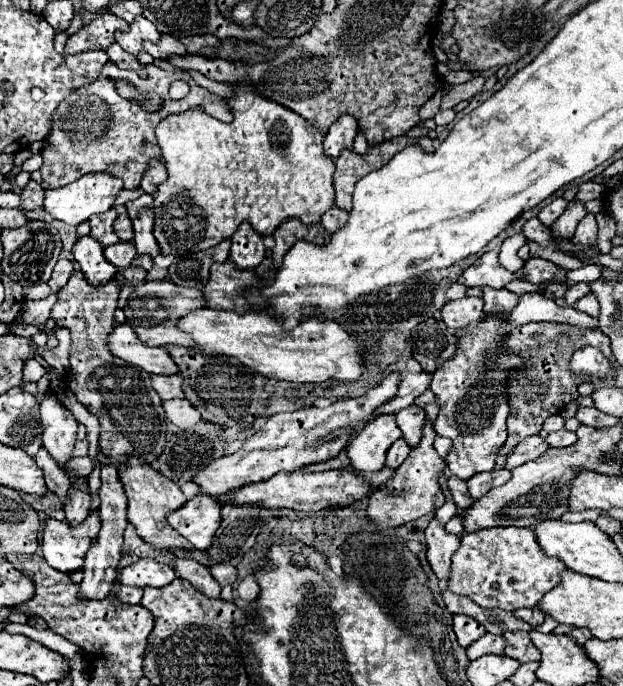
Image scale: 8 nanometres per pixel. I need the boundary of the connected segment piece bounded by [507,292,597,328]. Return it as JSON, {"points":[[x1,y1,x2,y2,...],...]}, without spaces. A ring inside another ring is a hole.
{"points":[[539,292,521,294,519,304,513,308,513,312,507,314,507,318,513,326,523,326,529,322,563,322,579,328,595,328,597,324,597,318,591,318,589,314,579,312,571,306,561,308]]}

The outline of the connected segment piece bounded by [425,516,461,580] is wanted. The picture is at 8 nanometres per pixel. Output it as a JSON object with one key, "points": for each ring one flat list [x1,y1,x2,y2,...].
{"points":[[435,516,427,530,425,530,425,544,427,544,427,560,431,568,435,570,439,580,449,578,449,568,451,568,451,554,457,550,461,536,449,534,445,526,439,522]]}

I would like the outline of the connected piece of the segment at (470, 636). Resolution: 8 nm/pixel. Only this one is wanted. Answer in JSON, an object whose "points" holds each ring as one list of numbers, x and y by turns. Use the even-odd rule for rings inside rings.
{"points":[[453,616,453,630,457,634,459,646,463,648,471,646,475,640,479,640,485,634,485,628,469,616]]}

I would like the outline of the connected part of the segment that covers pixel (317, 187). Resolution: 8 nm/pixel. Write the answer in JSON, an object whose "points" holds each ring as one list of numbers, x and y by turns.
{"points":[[235,84,233,96,225,98,233,114,233,122,221,122,203,112,203,108,191,108,189,112,169,114,155,128,169,178,155,192,155,228,157,244,163,254,185,256,189,252,207,250,225,238,231,238,243,220,267,236,287,218,301,218,305,224,319,222,321,216,335,204,333,172,335,164,323,152,325,134,309,124,297,112,257,96,249,84]]}

